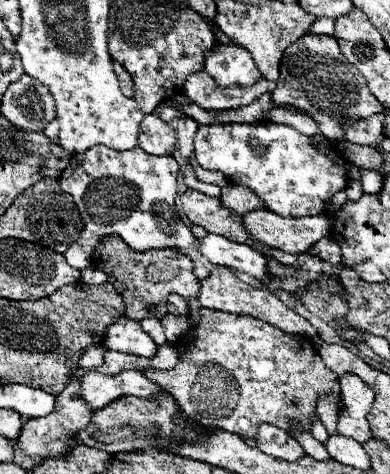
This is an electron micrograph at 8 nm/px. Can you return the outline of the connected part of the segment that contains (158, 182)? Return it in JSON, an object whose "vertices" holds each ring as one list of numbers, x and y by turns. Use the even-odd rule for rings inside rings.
{"vertices":[[93,146,89,152,71,156,69,166,59,178,59,184,69,192,83,218,81,236,65,252,67,262,83,270,91,264,95,246,109,234,119,234,125,244,137,252,151,248,197,248,201,240,183,224,175,210,179,166,173,156,153,156,141,148,129,152,113,152,111,148],[175,186,175,190,171,190]]}

